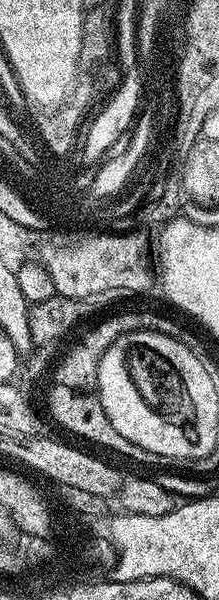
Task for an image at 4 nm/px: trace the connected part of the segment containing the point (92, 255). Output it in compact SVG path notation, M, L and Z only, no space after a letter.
M89 231L51 241L46 250L45 265L55 292L62 296L78 299L80 296L91 296L94 292L144 293L156 283L150 259L146 256L150 251L148 241L140 233L114 235Z

